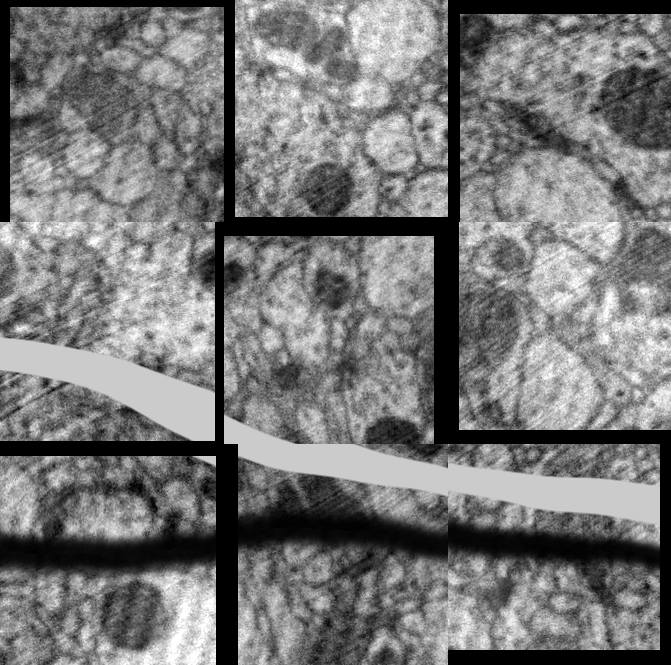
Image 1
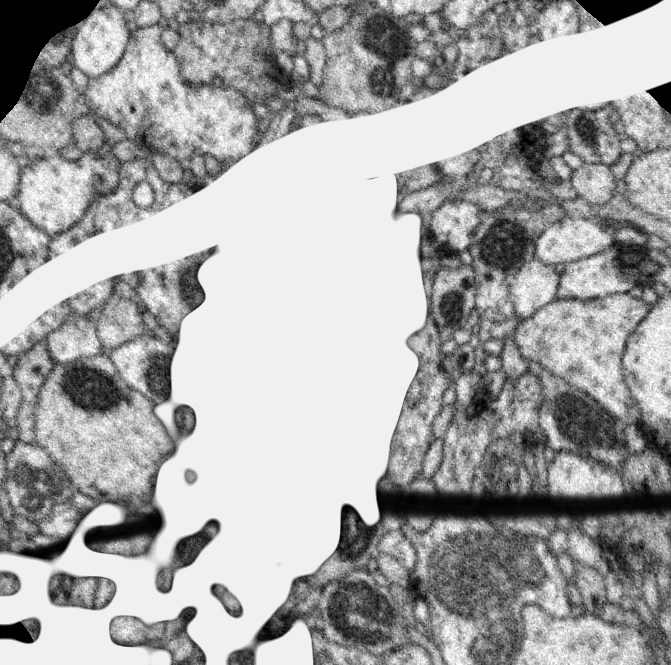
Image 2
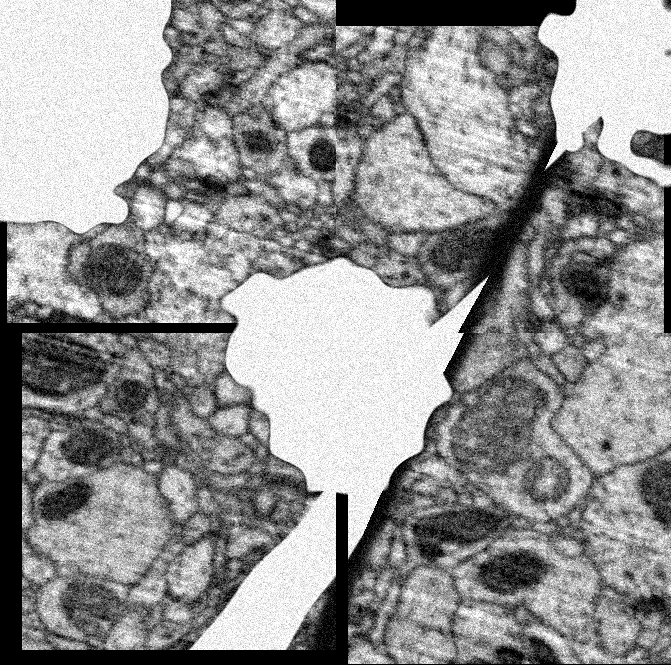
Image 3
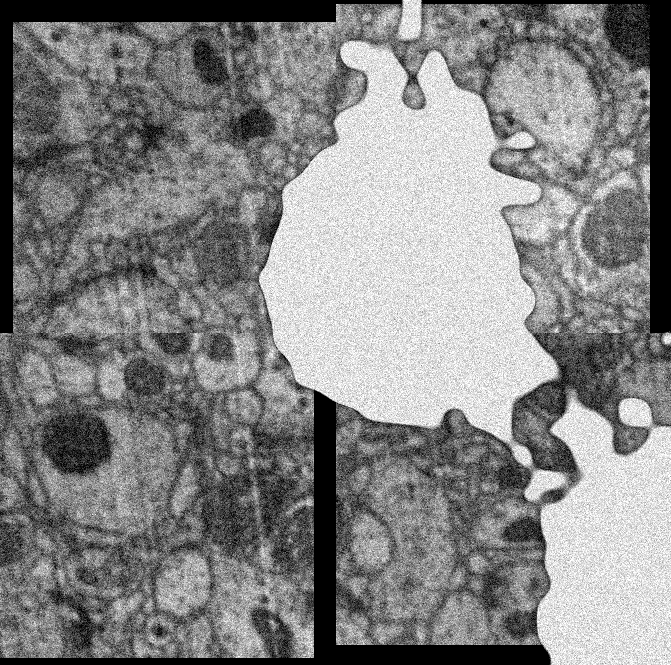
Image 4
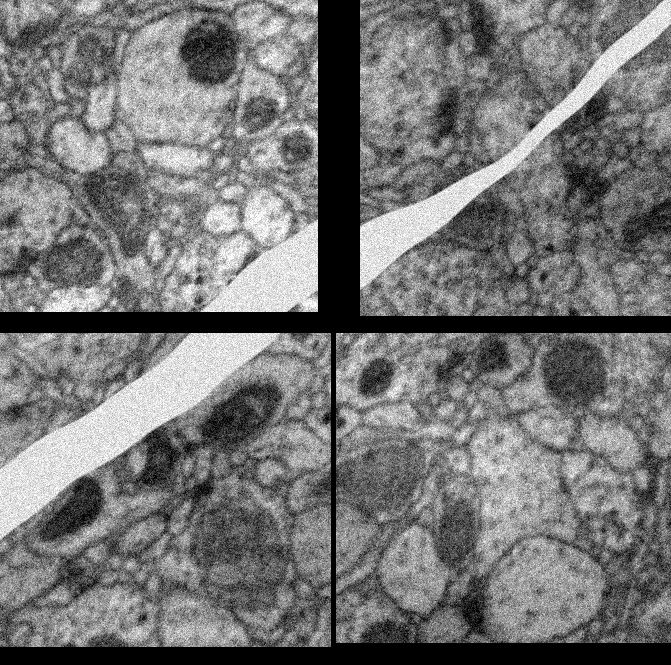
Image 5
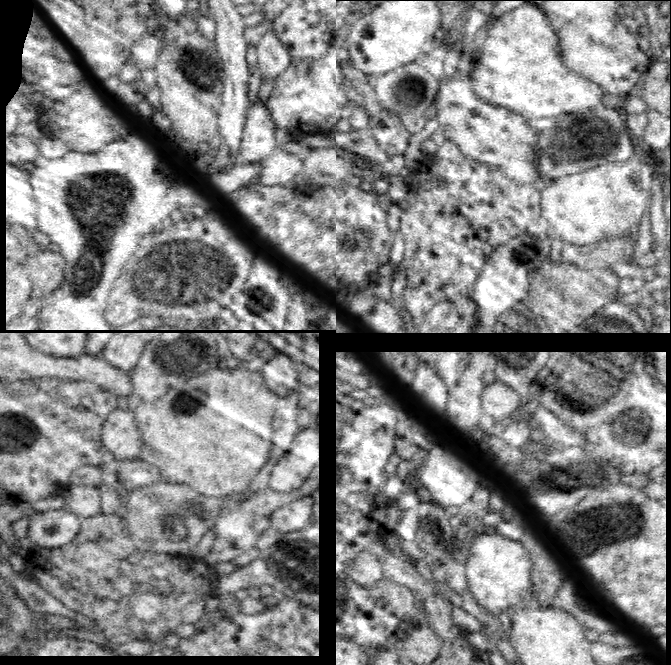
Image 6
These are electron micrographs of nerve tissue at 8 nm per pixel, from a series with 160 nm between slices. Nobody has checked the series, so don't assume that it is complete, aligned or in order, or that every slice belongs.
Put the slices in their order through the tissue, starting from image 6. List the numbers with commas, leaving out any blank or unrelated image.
6, 3, 2, 5, 4, 1

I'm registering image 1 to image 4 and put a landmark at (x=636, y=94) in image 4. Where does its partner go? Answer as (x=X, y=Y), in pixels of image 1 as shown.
(x=650, y=172)

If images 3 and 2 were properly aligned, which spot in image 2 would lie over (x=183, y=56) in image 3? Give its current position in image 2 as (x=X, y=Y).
(x=515, y=148)

